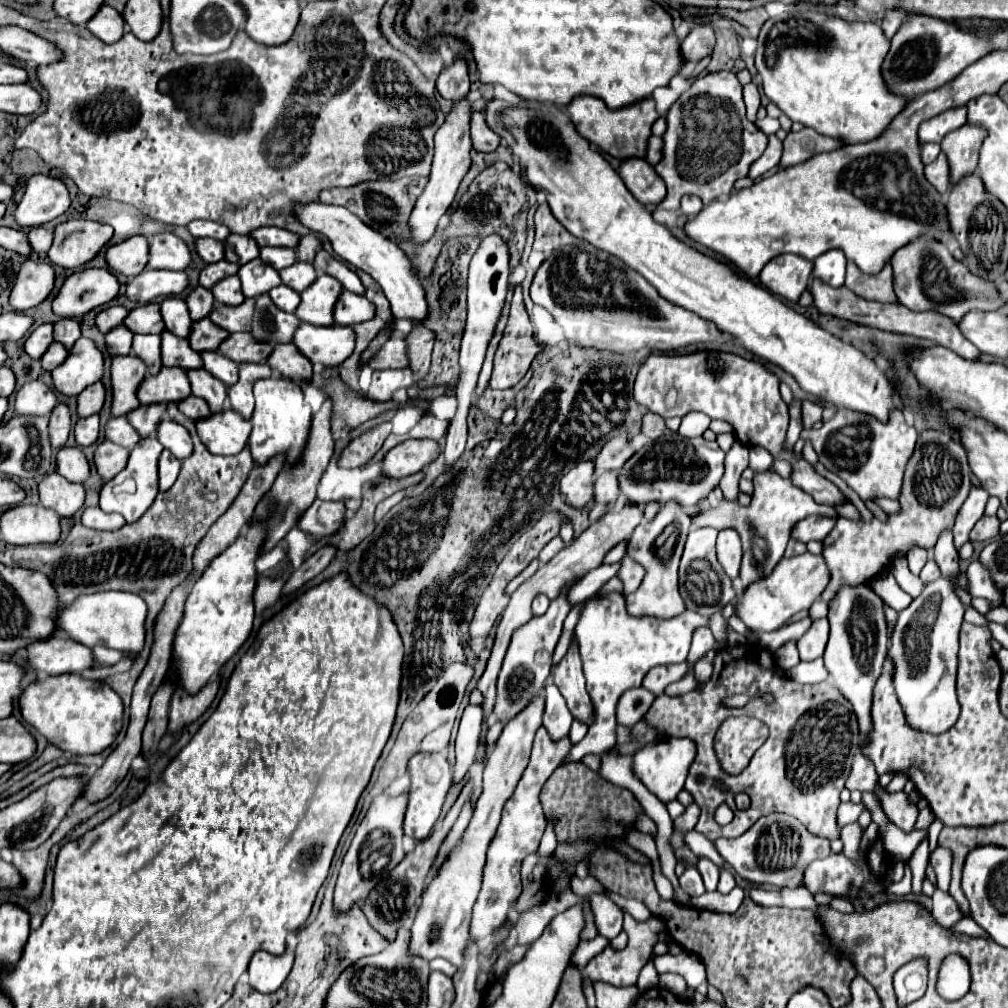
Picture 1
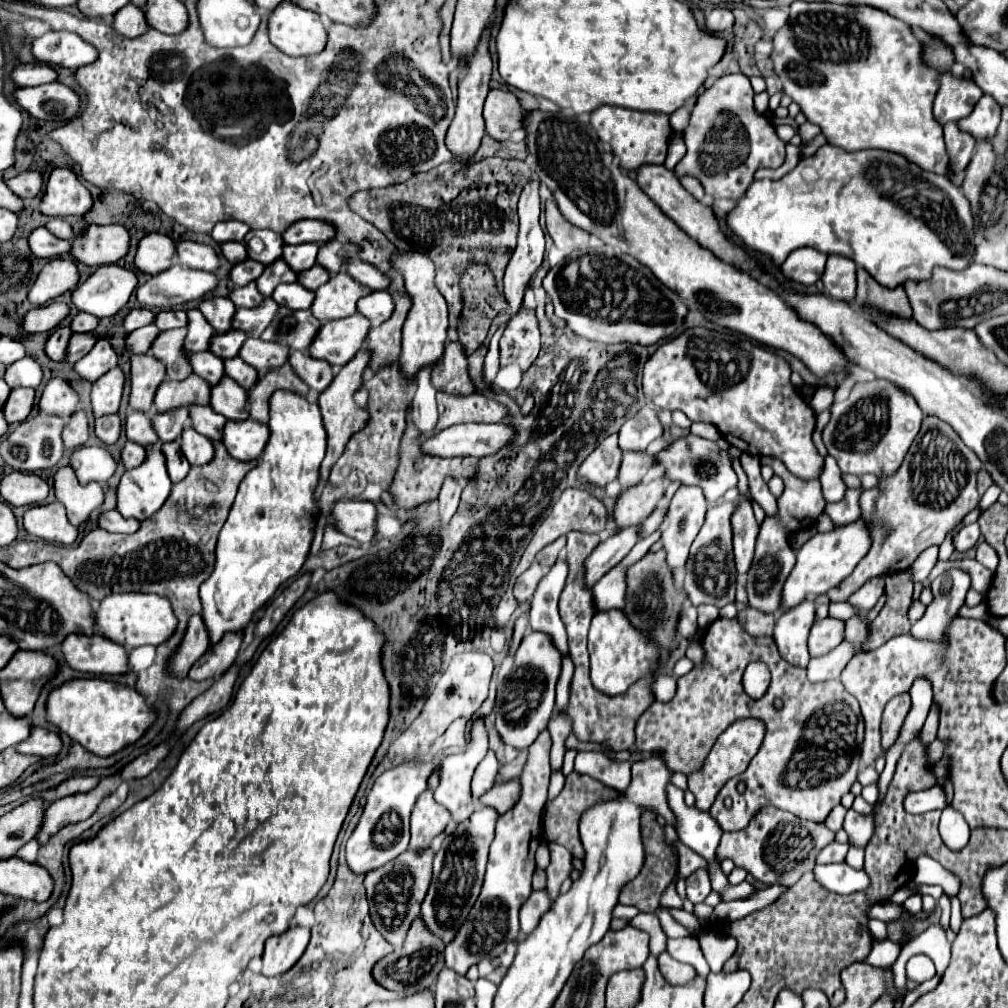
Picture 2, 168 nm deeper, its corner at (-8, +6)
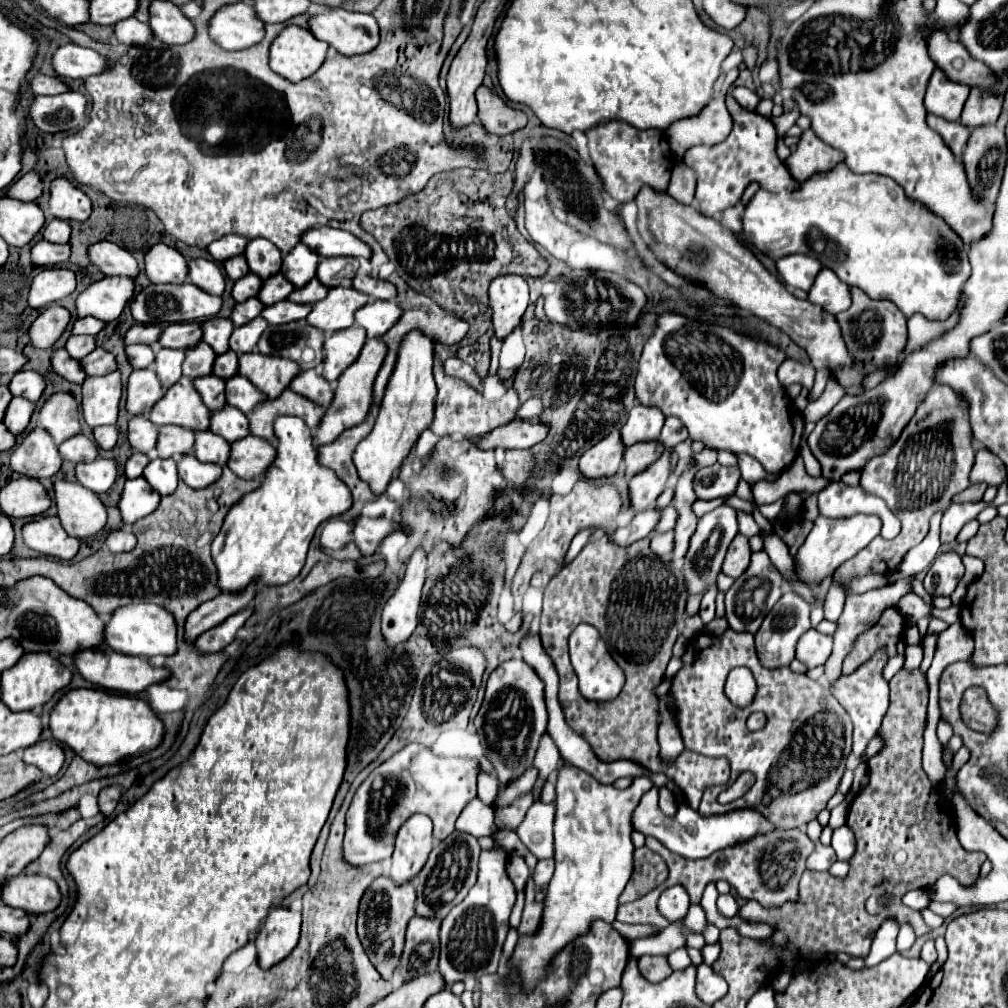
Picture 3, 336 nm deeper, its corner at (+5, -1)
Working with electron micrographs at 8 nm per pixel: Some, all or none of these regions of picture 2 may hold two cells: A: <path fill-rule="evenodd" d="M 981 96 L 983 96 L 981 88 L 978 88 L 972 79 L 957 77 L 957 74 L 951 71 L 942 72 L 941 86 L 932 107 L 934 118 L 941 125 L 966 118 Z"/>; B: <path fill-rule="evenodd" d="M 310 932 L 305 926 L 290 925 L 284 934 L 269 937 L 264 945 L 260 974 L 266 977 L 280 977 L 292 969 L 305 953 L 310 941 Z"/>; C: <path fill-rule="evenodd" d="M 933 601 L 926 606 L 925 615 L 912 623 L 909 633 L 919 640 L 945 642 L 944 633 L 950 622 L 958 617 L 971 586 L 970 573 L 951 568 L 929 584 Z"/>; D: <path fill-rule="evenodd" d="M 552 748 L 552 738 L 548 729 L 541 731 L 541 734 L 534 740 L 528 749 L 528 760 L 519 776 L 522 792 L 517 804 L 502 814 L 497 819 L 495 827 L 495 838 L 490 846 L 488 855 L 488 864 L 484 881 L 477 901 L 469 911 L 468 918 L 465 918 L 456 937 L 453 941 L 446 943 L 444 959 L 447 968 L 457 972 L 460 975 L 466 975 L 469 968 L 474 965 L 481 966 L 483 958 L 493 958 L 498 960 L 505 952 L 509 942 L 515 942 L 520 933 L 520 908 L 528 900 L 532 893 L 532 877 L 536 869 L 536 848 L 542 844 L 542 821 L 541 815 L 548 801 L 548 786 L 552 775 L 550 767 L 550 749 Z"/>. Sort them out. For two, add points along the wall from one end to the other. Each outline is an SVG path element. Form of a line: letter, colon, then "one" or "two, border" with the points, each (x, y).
A: one
B: one
C: one
D: one

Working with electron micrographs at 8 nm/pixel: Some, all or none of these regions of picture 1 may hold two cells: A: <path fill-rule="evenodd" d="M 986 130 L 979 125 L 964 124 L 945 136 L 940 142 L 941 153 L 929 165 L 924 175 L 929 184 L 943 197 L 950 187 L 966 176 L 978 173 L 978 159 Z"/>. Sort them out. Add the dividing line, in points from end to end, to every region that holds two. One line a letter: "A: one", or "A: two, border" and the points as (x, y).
A: two, border (942, 150), (947, 160), (948, 182), (951, 185)

